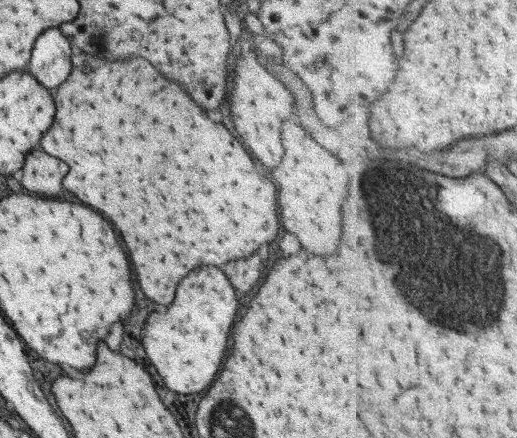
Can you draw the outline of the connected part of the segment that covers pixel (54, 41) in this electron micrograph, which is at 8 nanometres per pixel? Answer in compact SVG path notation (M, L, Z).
M47 28L43 30L33 44L31 50L31 64L29 64L29 74L45 88L55 88L61 84L69 70L69 52L71 48L65 44L65 36L57 28Z

